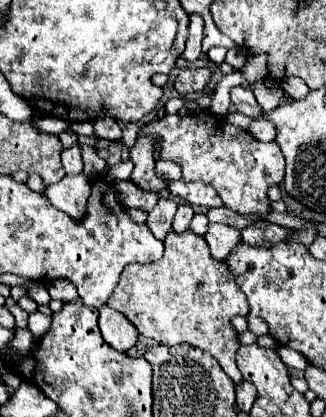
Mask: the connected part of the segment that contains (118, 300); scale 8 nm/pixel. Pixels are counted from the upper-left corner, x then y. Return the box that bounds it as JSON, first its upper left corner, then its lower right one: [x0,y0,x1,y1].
[107,231,249,385]

